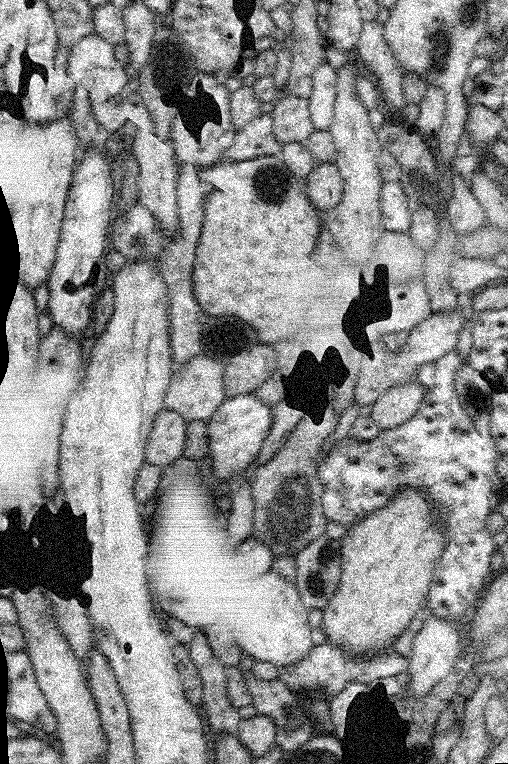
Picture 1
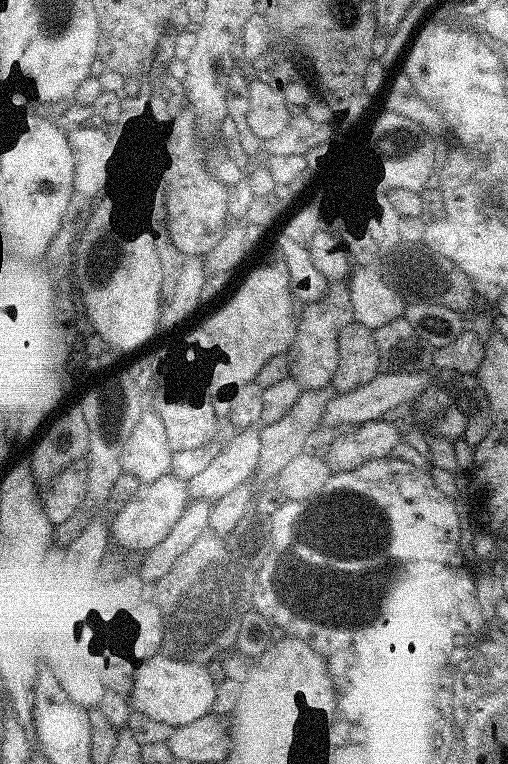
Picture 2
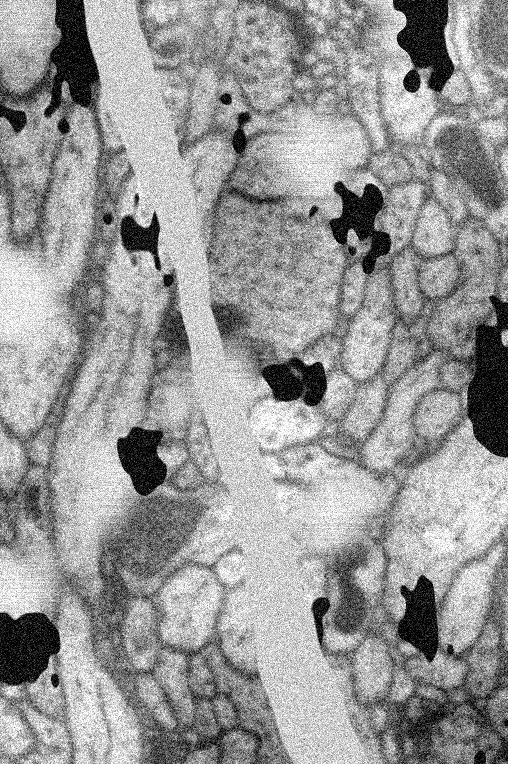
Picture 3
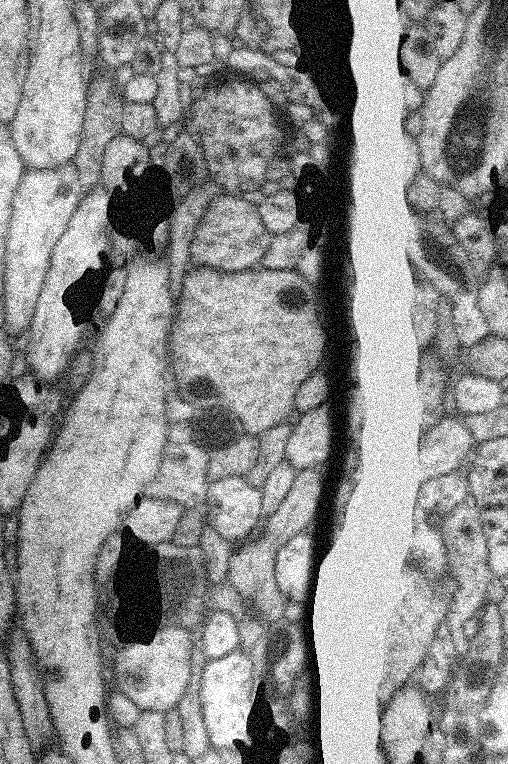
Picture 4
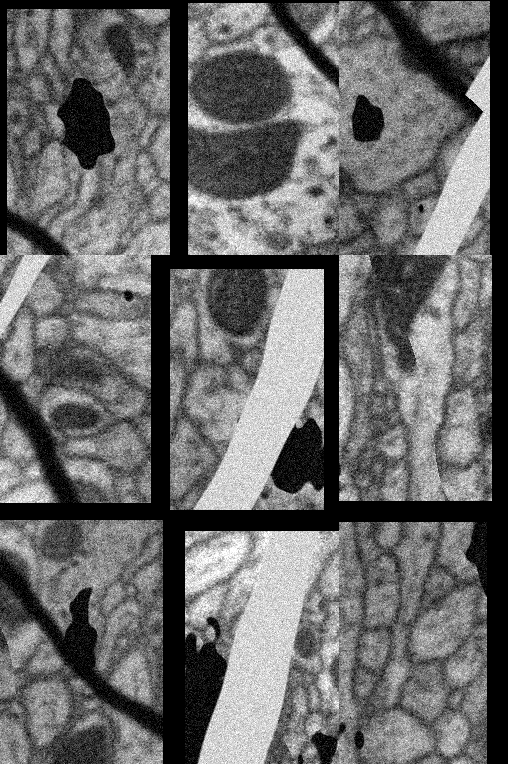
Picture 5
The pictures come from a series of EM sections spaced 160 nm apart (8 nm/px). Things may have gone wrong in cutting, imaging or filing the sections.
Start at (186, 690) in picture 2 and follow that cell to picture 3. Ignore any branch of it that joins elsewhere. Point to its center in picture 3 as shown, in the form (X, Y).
(245, 622)

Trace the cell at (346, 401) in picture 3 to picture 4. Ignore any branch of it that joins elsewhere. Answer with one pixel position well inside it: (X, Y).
(275, 489)

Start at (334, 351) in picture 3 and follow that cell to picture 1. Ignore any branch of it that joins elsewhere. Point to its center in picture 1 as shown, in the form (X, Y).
(289, 352)

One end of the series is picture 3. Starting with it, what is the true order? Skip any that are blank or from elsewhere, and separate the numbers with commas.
3, 4, 1, 2, 5

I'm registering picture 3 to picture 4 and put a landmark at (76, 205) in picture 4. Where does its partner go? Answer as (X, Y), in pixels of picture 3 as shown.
(58, 159)

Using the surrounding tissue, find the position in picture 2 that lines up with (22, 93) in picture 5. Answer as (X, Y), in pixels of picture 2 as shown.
(227, 33)

